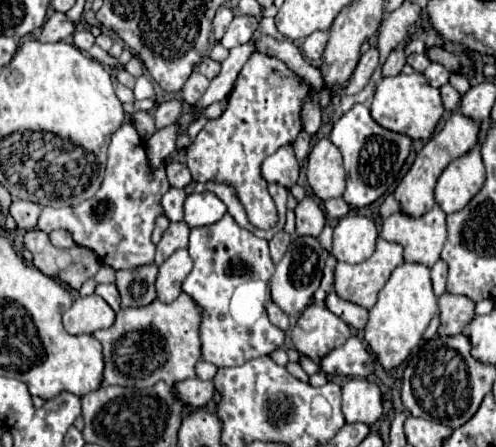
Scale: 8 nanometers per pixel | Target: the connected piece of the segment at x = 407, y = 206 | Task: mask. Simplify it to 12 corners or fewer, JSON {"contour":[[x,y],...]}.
{"contour":[[453,111],[395,189],[399,211],[427,213],[441,171],[467,153],[479,123]]}

